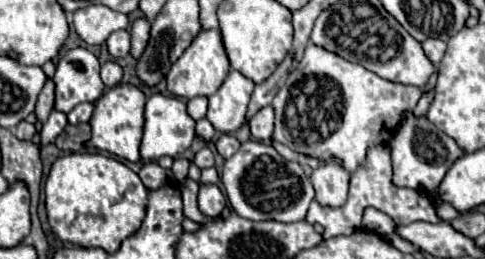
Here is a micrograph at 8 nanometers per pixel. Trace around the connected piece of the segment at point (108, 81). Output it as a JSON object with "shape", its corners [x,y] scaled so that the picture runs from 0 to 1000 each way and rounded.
{"shape":[[[225,236],[225,243],[208,251],[208,305],[212,305],[212,320],[216,320],[221,336],[245,328],[249,297],[254,297],[254,266],[249,266],[241,243],[229,243],[229,236]]]}

